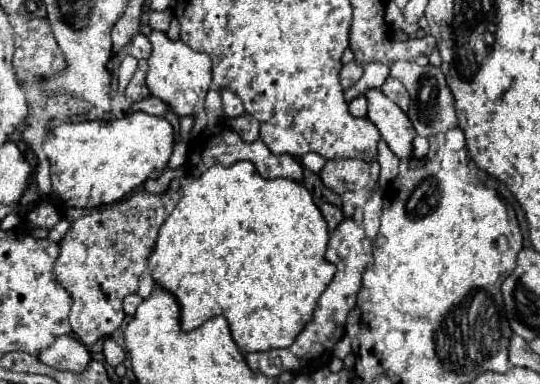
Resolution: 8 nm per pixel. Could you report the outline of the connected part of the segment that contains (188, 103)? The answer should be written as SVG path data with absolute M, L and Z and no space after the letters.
M151 32L149 42L153 46L153 52L149 56L149 72L147 72L147 88L149 92L169 104L169 108L177 116L194 116L195 121L192 133L199 134L207 123L204 112L204 100L211 86L211 58L203 52L191 50L181 40L169 40L163 32Z

